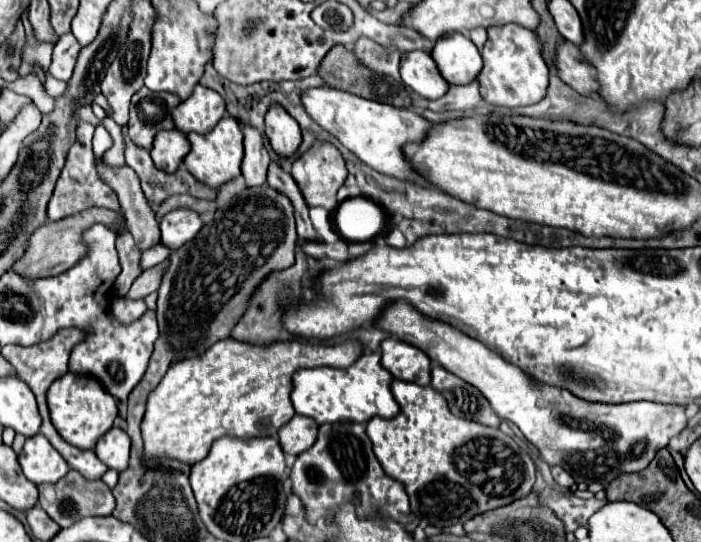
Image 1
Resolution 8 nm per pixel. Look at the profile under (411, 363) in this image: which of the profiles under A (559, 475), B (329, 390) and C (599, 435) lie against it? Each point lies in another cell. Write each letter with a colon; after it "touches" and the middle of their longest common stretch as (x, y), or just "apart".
A: apart
B: touches (385, 367)
C: touches (416, 347)

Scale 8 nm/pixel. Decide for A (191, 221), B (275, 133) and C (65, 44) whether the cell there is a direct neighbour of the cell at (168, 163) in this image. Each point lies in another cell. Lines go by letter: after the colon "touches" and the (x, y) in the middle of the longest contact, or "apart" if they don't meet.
A: apart
B: apart
C: apart

